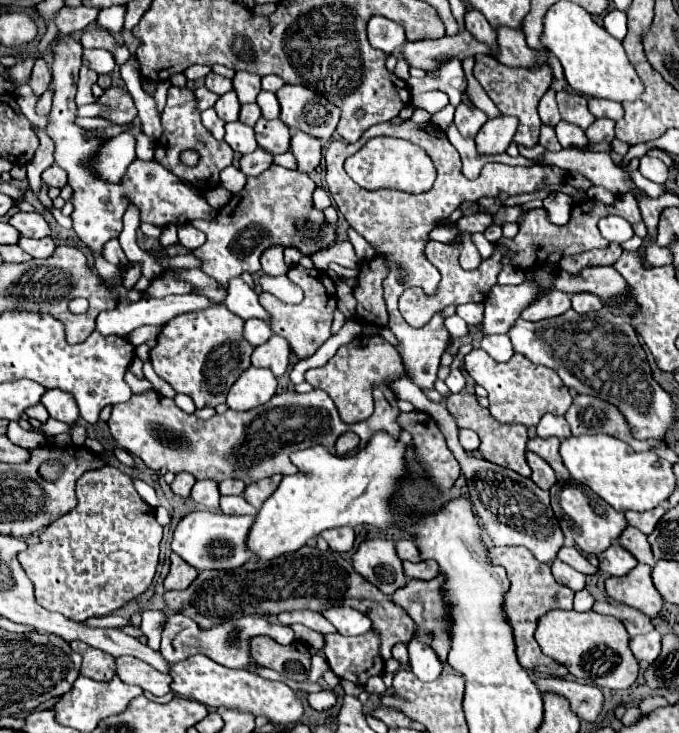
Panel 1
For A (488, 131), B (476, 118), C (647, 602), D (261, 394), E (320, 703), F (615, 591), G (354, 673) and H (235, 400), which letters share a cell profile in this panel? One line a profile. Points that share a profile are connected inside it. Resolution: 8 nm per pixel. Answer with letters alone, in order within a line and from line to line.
A
B
C F
D H
E
G

